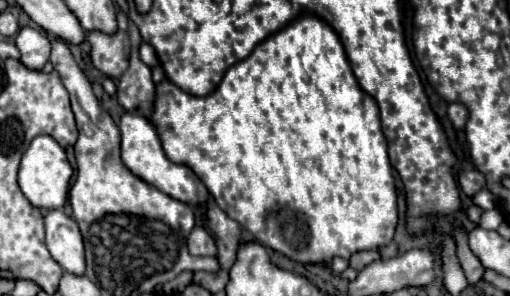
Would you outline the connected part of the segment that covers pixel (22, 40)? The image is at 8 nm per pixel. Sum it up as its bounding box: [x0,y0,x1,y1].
[16,28,50,70]

